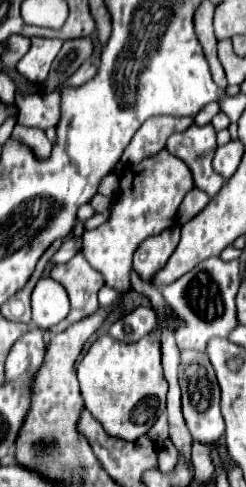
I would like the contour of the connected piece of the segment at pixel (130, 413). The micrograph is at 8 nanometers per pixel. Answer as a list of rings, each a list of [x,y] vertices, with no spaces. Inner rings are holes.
[[[166,306],[164,314],[156,312],[156,330],[144,336],[140,342],[124,344],[116,342],[112,336],[100,336],[78,362],[78,382],[84,398],[84,406],[92,412],[96,420],[104,426],[110,436],[118,436],[124,440],[136,440],[146,434],[156,418],[166,410],[166,392],[168,382],[162,372],[162,346],[160,336],[166,330],[174,332],[180,318],[172,314],[172,308]]]

